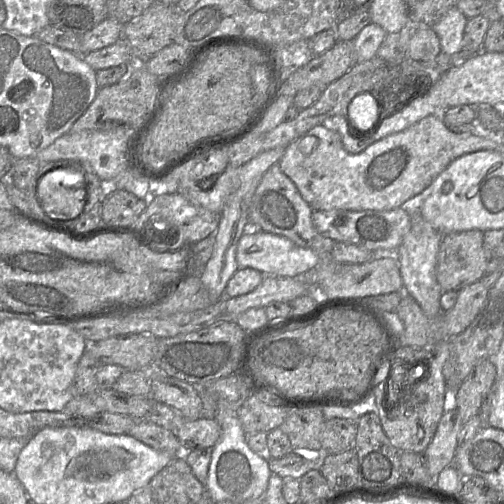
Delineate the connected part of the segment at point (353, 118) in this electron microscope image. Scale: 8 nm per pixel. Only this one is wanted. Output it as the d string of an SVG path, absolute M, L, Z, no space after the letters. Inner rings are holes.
M370 92L358 94L349 104L348 121L360 131L372 130L381 118L379 98Z

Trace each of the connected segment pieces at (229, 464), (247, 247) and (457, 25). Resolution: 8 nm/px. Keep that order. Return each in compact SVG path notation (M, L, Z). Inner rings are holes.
M221 406L213 416L221 428L221 435L212 448L211 460L208 469L208 476L204 485L205 490L214 502L232 501L244 502L250 499L255 499L261 496L267 489L269 478L272 475L268 460L271 459L266 454L266 457L261 457L253 452L247 444L246 434L242 428L238 418L238 410L229 407Z
M248 222L248 224L245 226L244 233L241 236L241 238L239 239L239 242L237 245L237 250L236 250L236 261L237 261L239 268L252 268L252 269L258 270L259 272L261 272L264 275L264 277L265 276L295 277L295 276L301 275L301 274L309 271L310 269L314 268L315 266L317 266L322 261L323 258L329 258L329 257L322 257L316 251L312 250L310 248L305 248L305 247L299 246L296 243L294 243L292 240L290 240L284 236L261 231L261 230L255 228L254 226L252 226L250 222Z
M452 7L433 24L432 29L439 37L443 53L451 56L460 55L467 21L468 18L457 7Z

